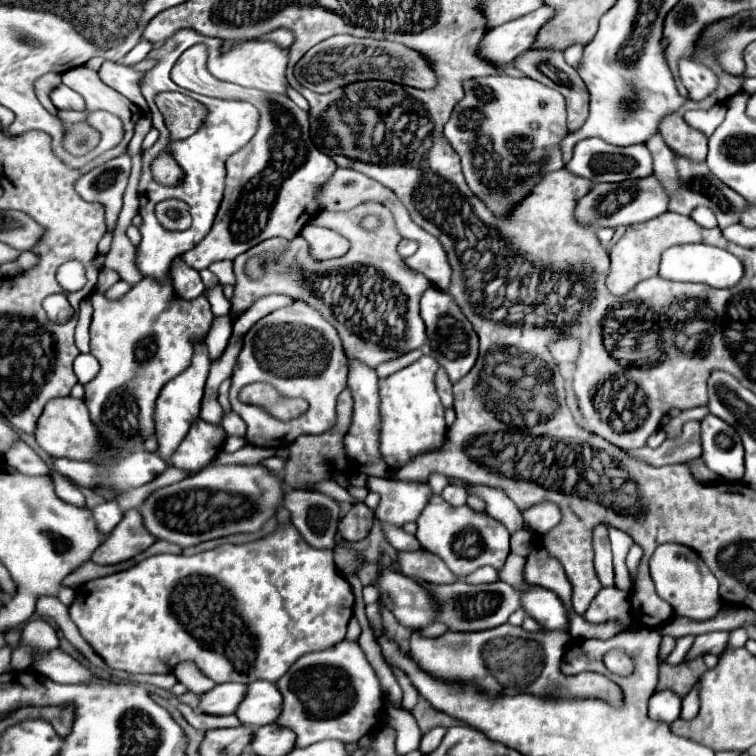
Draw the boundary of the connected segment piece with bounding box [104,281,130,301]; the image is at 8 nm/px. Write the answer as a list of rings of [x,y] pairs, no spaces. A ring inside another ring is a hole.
[[[120,281],[120,283],[112,285],[112,287],[110,287],[110,289],[108,289],[104,295],[106,295],[108,299],[112,299],[112,301],[114,301],[114,299],[120,299],[120,297],[124,297],[128,291],[130,291],[130,285],[128,285],[126,281]]]

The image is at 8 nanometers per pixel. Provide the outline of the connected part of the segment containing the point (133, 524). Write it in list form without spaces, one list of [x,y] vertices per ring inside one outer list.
[[[136,509],[126,511],[124,519],[104,539],[102,547],[98,547],[98,551],[92,553],[92,561],[98,565],[114,565],[142,553],[156,539],[140,531],[140,525],[142,519],[138,519],[138,511]]]

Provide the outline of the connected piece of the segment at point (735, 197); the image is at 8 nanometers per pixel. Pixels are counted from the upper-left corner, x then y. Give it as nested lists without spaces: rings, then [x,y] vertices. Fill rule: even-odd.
[[[656,135],[654,139],[650,139],[650,143],[646,143],[646,147],[652,153],[654,159],[654,177],[658,179],[658,183],[666,189],[668,195],[668,211],[674,213],[682,213],[682,215],[690,215],[690,211],[698,205],[706,205],[714,211],[714,215],[718,217],[718,225],[720,229],[732,223],[738,223],[740,215],[746,209],[746,199],[742,199],[736,191],[730,191],[730,187],[726,187],[724,183],[718,183],[718,179],[714,179],[706,167],[706,163],[690,163],[688,159],[682,159],[680,155],[674,155],[666,143],[662,141],[660,135]]]

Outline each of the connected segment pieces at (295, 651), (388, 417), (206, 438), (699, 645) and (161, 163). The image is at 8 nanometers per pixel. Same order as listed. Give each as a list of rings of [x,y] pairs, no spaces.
[[[286,523],[286,525],[278,525],[274,533],[266,535],[258,541],[252,541],[252,543],[242,543],[242,545],[228,545],[226,543],[226,545],[220,545],[216,549],[202,551],[202,553],[190,555],[190,557],[186,557],[186,555],[148,557],[126,571],[88,581],[82,587],[78,587],[76,599],[70,607],[70,617],[76,623],[76,627],[80,629],[80,635],[94,647],[94,651],[98,651],[98,655],[112,669],[122,669],[128,673],[174,673],[176,665],[180,665],[184,661],[192,661],[214,683],[234,681],[234,683],[248,685],[248,683],[254,683],[258,679],[266,679],[266,681],[276,683],[300,655],[310,653],[310,651],[320,651],[326,647],[332,647],[334,643],[340,643],[346,637],[346,625],[348,625],[350,617],[354,615],[352,587],[346,581],[346,577],[342,577],[340,571],[336,569],[334,559],[332,559],[332,551],[330,549],[314,549],[304,539],[300,545],[300,539],[302,537],[292,527],[292,523]]]
[[[422,355],[416,363],[380,379],[380,417],[382,425],[378,429],[380,455],[390,467],[398,471],[414,457],[430,451],[438,451],[446,443],[446,423],[444,423],[444,405],[436,393],[434,373],[438,363],[430,355]]]
[[[198,419],[190,433],[180,441],[176,451],[172,453],[172,465],[196,473],[206,467],[216,453],[222,451],[224,439],[226,435],[222,427]]]
[[[718,631],[718,633],[704,633],[704,635],[698,635],[690,647],[690,651],[686,653],[686,661],[692,661],[696,659],[698,655],[704,657],[706,653],[714,653],[714,655],[720,655],[726,647],[726,641],[728,641],[728,633],[726,631]]]
[[[162,152],[151,164],[151,172],[156,182],[172,187],[183,182],[184,172],[171,157]]]

